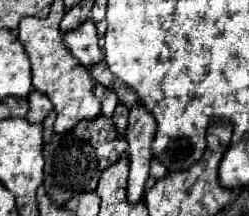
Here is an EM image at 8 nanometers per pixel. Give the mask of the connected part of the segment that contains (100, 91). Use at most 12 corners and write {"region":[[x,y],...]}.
{"region":[[94,87],[94,95],[102,105],[102,115],[112,117],[118,105],[116,93]]}

